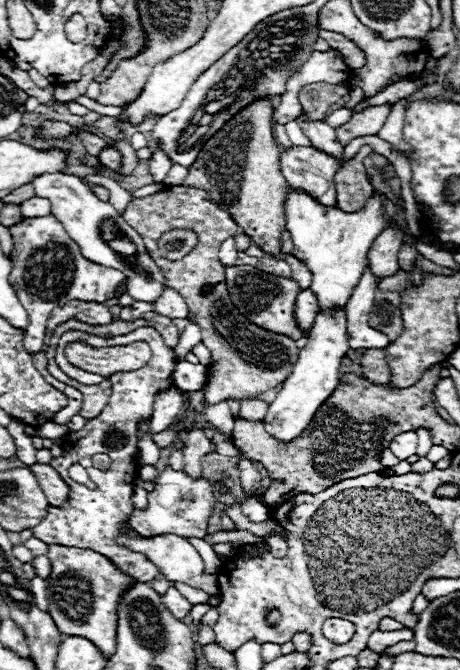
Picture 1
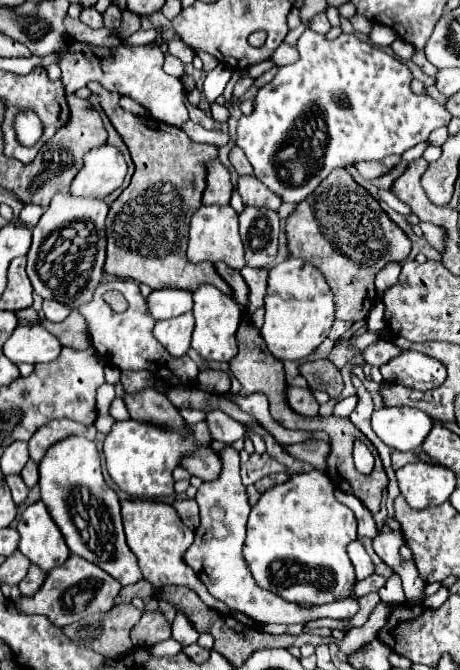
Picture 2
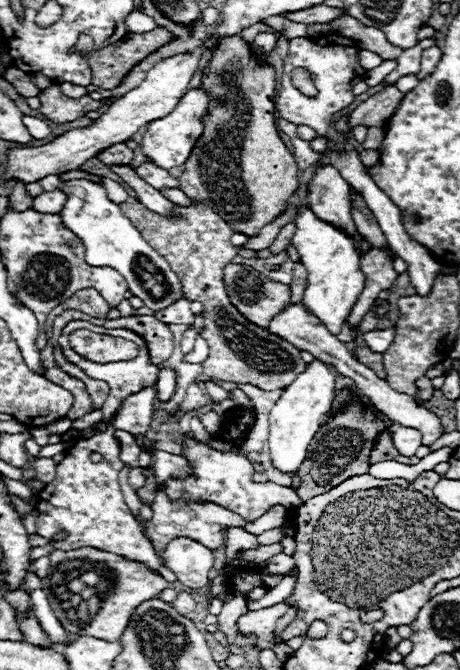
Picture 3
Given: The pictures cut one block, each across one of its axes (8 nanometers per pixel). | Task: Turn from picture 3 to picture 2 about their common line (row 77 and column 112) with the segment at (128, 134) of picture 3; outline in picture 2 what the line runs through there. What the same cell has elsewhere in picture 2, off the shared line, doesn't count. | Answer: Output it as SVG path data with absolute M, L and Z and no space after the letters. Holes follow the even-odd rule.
M104 144L84 156L84 166L70 186L72 196L106 198L122 186L126 176L126 162L118 148Z

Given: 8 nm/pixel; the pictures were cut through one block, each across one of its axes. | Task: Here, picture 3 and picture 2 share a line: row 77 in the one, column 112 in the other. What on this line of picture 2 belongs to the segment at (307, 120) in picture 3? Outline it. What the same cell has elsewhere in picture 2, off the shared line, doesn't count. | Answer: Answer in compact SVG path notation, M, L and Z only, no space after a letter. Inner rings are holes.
M114 280L114 282L108 282L108 284L100 284L94 292L92 302L84 304L78 312L86 318L86 326L88 326L92 346L96 348L100 358L104 362L110 362L112 366L116 366L120 370L132 370L132 372L146 370L150 364L154 364L154 360L150 360L150 356L160 356L160 352L164 352L164 348L152 336L152 328L154 328L156 322L152 320L152 316L148 316L144 298L142 298L138 284L134 280ZM108 290L118 290L118 292L124 294L124 298L128 302L126 312L116 314L116 312L110 310L110 306L102 300L102 294L108 292Z

